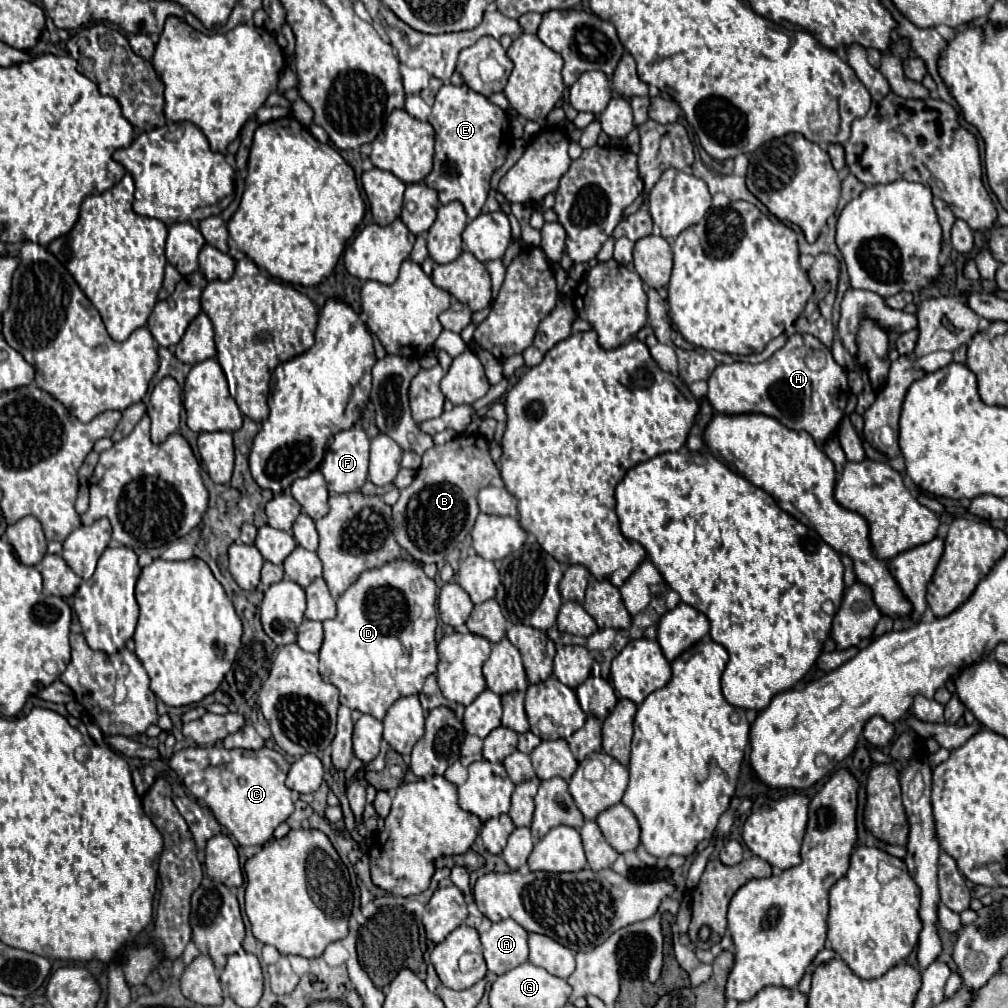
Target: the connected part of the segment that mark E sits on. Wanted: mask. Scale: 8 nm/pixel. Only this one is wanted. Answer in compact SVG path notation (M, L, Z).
M446 83L436 93L428 123L436 131L436 155L434 169L424 179L424 183L438 191L440 203L446 205L458 199L464 205L468 217L476 219L486 203L490 177L498 167L504 165L512 143L506 111L464 83L460 87Z

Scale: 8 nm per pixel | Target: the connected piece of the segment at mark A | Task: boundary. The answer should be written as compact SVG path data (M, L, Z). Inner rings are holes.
M514 919L498 921L480 935L488 971L504 975L528 961L528 931Z

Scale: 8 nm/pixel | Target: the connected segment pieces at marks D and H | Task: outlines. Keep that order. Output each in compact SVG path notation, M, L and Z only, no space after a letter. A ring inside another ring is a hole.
M394 559L384 567L362 573L342 597L338 597L338 613L324 623L324 643L318 653L322 677L336 685L340 691L340 703L368 713L378 721L384 719L390 705L408 695L418 695L428 675L436 673L436 583L424 575L424 571L406 559Z
M794 333L788 343L764 363L718 365L708 379L708 401L720 415L760 413L774 417L784 427L806 431L822 449L836 433L848 403L846 371L834 361L830 349L814 335Z

